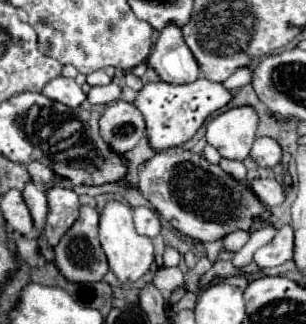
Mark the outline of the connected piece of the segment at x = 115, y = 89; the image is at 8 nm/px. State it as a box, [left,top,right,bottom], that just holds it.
[88,83,120,105]

